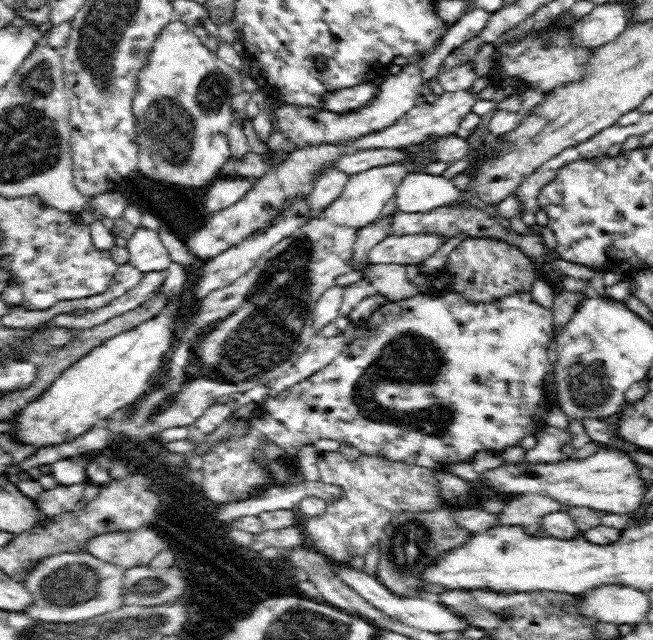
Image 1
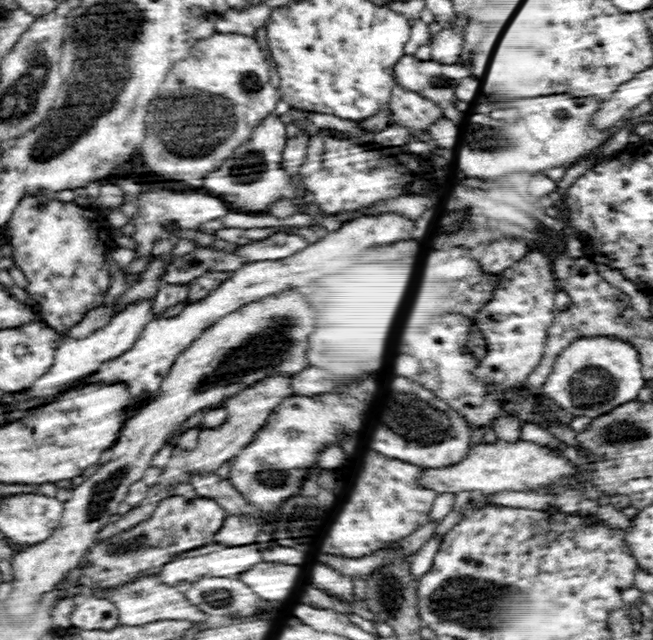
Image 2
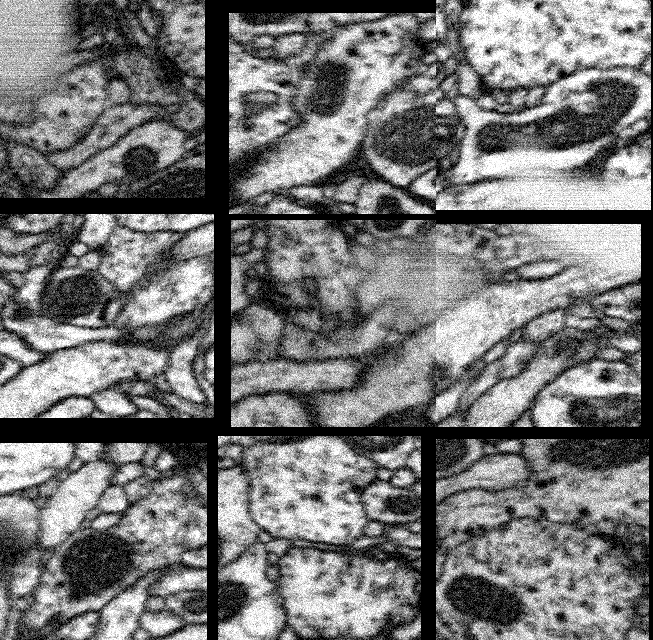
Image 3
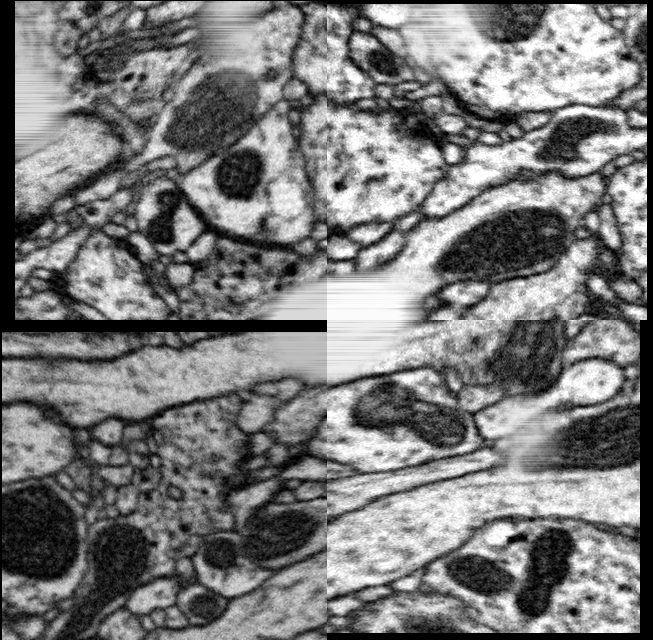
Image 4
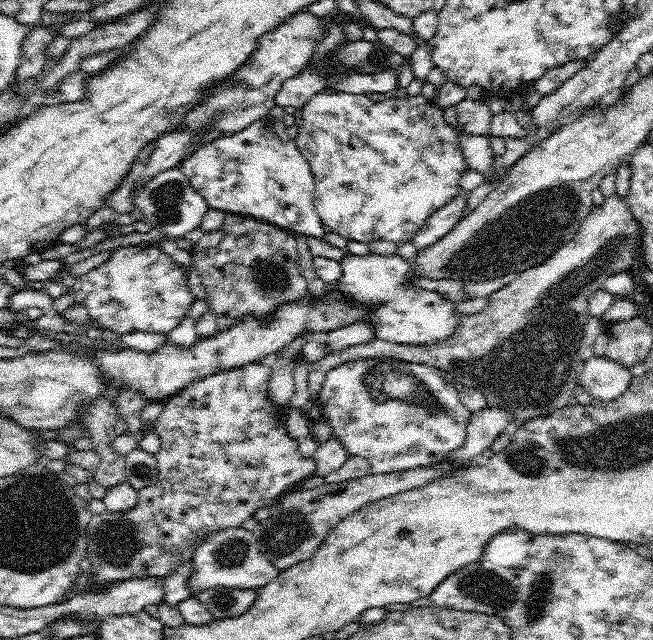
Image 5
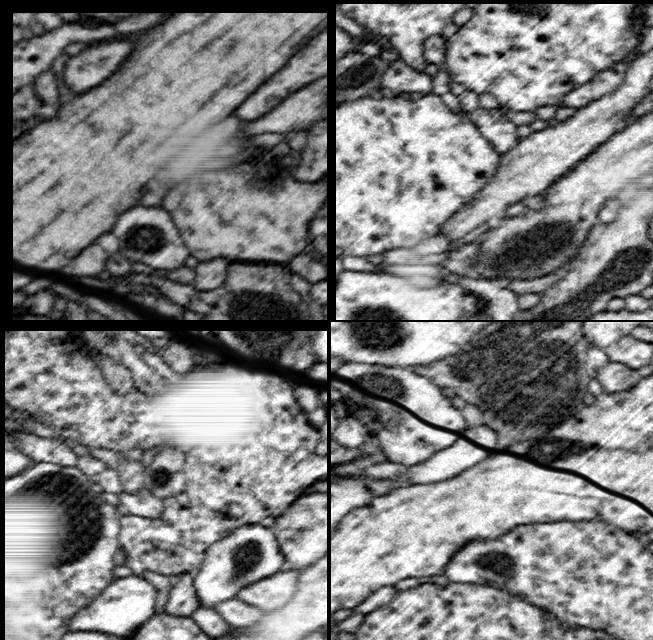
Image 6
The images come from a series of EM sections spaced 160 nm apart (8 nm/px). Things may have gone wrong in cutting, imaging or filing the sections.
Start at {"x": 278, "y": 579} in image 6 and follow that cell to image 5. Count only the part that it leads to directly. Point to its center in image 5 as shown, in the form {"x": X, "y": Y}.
{"x": 221, "y": 603}

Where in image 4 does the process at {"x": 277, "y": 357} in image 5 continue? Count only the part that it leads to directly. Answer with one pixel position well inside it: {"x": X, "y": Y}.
{"x": 258, "y": 411}

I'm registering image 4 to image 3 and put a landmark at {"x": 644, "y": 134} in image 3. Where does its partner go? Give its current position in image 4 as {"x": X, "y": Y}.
{"x": 635, "y": 163}

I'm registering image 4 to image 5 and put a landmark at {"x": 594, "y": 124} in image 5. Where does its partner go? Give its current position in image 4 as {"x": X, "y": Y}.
{"x": 588, "y": 159}

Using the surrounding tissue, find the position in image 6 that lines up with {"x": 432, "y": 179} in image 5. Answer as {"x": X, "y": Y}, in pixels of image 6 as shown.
{"x": 443, "y": 184}

